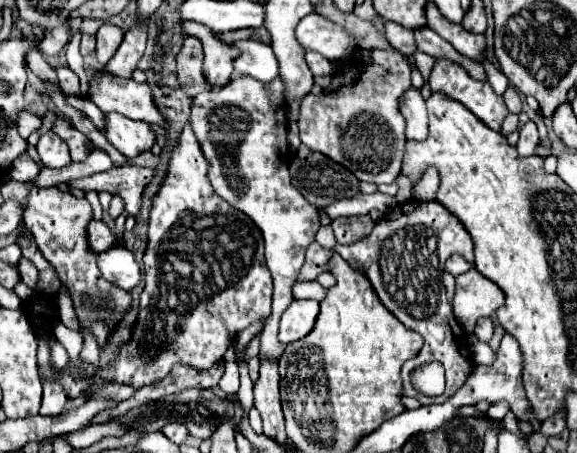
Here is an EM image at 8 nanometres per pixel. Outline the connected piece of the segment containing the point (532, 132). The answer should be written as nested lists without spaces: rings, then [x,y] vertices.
[[[528,121],[522,129],[520,129],[520,139],[516,143],[516,149],[520,155],[534,155],[536,147],[538,147],[538,129],[534,121]]]

